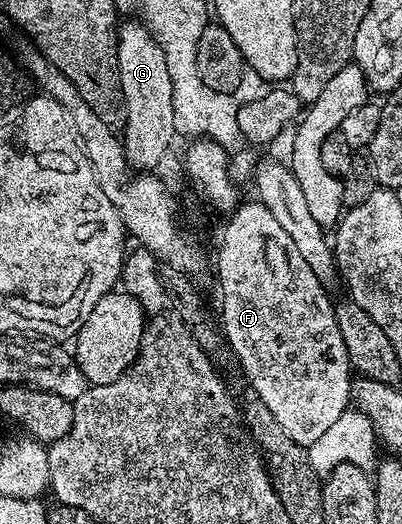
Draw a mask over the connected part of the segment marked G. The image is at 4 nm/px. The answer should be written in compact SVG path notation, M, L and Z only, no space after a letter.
M123 22L118 28L118 76L126 106L126 125L120 138L127 164L135 172L146 173L165 157L170 142L176 139L172 77L168 77L168 63L150 30L141 22L133 22Z

